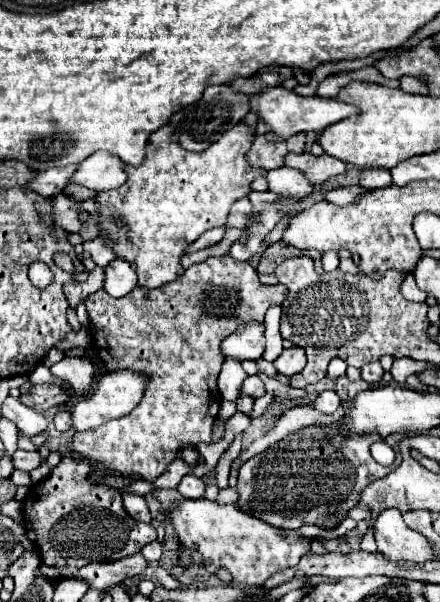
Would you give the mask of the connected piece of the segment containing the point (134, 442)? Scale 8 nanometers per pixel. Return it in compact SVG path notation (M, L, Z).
M228 254L222 256L222 258L208 258L206 262L200 262L200 264L194 264L190 266L188 270L184 270L172 284L164 284L156 290L148 290L148 288L134 288L132 292L128 292L124 298L112 298L108 296L102 288L94 294L90 294L86 298L86 308L88 308L88 318L90 318L90 336L92 336L92 346L104 366L106 372L114 372L114 370L136 370L136 372L144 372L146 378L148 378L148 386L144 390L144 396L140 400L140 404L124 418L118 418L118 420L110 420L106 422L104 426L96 428L96 430L88 430L84 434L76 434L74 440L72 440L72 450L78 458L82 460L88 460L92 464L102 464L106 466L108 470L114 470L114 472L120 472L120 474L130 474L130 476L140 476L148 482L154 482L158 476L162 476L168 466L172 464L172 460L178 458L180 450L184 450L186 446L198 446L198 444L212 444L212 426L214 426L214 420L218 418L218 410L210 410L210 402L212 400L218 400L218 408L220 408L220 394L218 394L218 386L216 386L216 380L218 380L218 374L220 374L220 368L222 368L222 354L220 354L220 342L230 336L232 332L238 330L238 326L246 324L246 322L264 322L264 314L270 306L276 306L276 304L282 304L286 299L288 290L284 285L267 286L258 280L258 272L252 270L252 266L248 262L234 262Z

